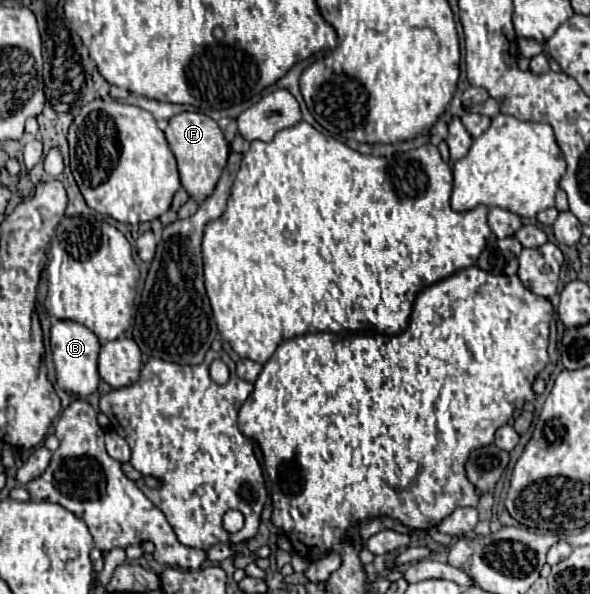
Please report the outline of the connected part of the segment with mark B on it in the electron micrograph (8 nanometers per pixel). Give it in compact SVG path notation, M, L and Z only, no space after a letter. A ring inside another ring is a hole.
M54 320L52 334L50 334L50 346L56 366L56 382L58 386L68 394L78 394L82 398L94 394L98 390L100 376L98 373L98 356L100 342L94 332L90 332L86 326L72 322L72 320Z

